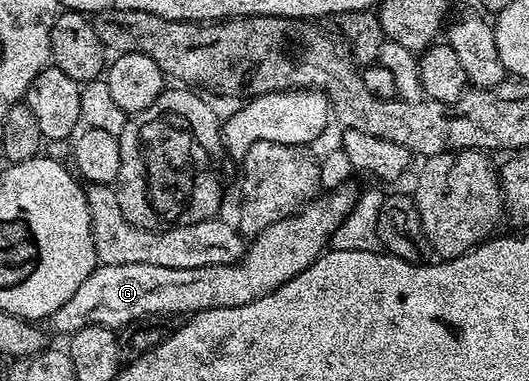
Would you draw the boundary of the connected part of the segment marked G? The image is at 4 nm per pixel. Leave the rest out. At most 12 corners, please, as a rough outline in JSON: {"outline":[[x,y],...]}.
{"outline":[[315,196],[231,265],[99,264],[48,319],[119,330],[240,307],[329,246],[348,207]]}

